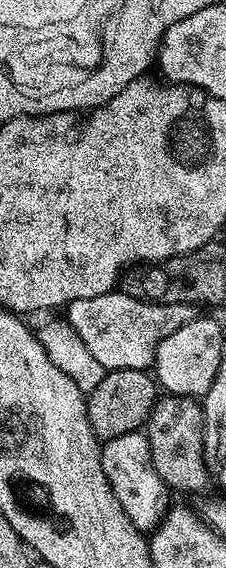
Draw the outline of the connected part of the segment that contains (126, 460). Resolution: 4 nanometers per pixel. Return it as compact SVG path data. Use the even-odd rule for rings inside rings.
M141 431L125 433L124 436L107 439L102 446L102 467L108 476L108 484L112 484L112 492L116 492L116 500L120 500L120 508L128 512L128 520L136 524L136 528L143 532L153 532L166 516L166 511L172 505L171 491L160 480L156 468L152 464L150 442Z

